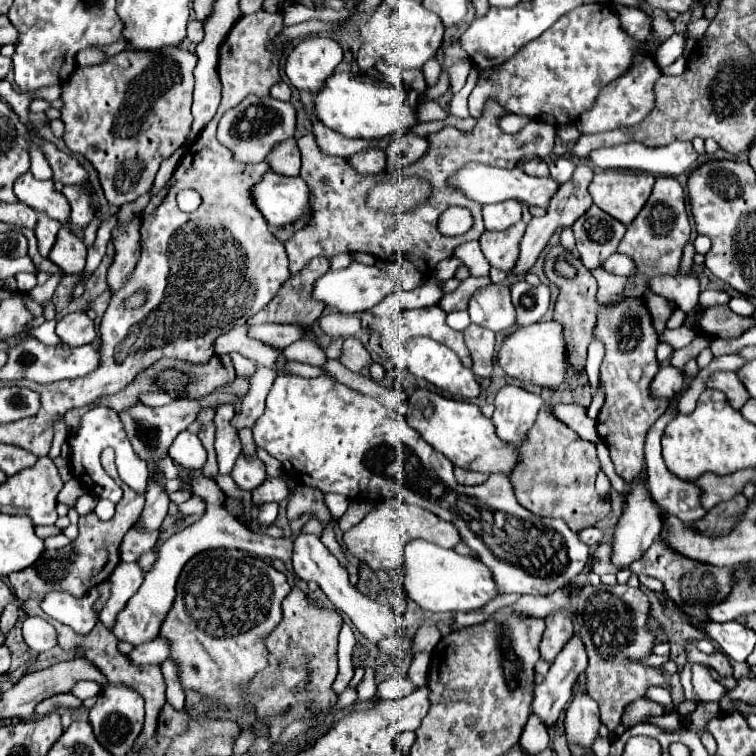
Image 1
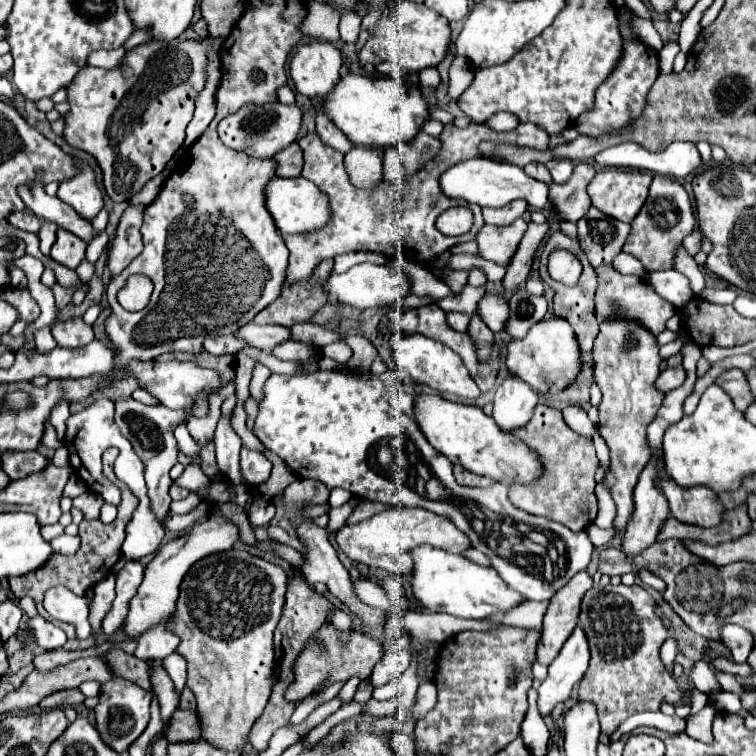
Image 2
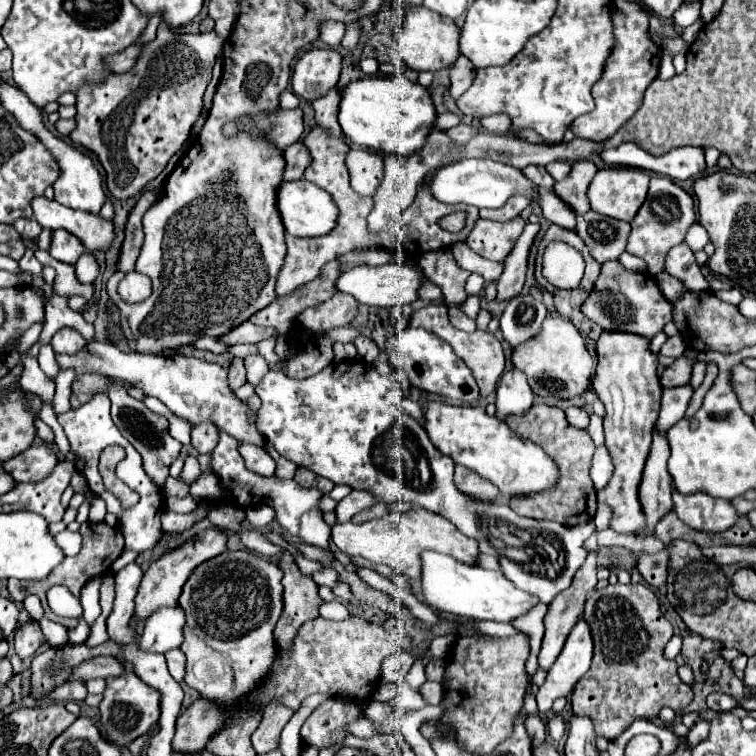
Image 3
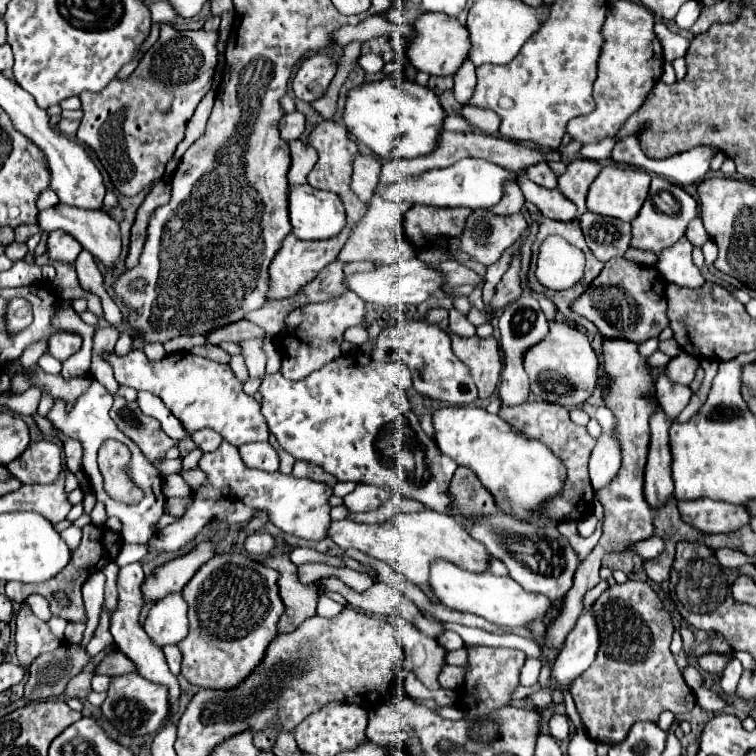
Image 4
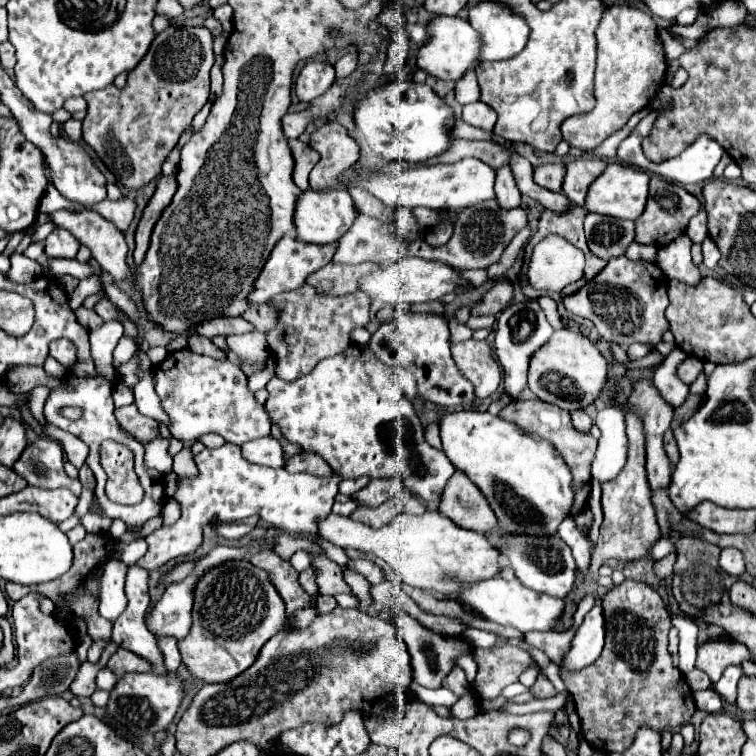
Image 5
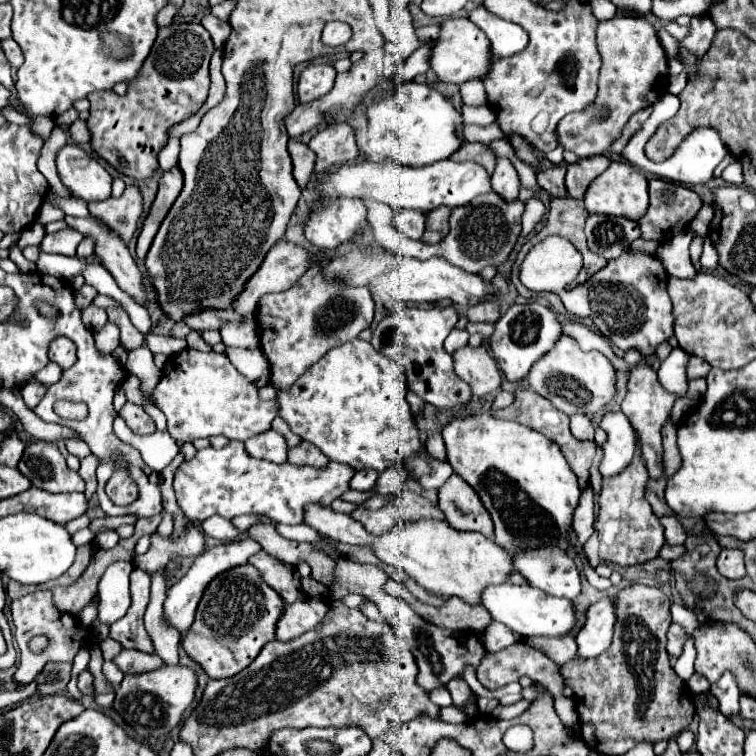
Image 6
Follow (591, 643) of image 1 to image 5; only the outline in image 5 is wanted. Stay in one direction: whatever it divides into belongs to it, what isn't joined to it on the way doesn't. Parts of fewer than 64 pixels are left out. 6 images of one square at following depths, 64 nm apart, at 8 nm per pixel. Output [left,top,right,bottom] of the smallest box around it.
[564,580,696,752]

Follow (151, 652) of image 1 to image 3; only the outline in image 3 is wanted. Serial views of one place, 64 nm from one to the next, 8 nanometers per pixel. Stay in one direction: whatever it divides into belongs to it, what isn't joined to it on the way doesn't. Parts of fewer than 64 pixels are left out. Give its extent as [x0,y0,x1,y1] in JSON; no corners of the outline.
[138,606,184,654]

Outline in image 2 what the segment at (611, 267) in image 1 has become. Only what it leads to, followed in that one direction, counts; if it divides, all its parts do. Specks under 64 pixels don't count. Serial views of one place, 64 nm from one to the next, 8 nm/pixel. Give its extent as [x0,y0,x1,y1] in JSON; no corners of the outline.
[612,252,646,276]

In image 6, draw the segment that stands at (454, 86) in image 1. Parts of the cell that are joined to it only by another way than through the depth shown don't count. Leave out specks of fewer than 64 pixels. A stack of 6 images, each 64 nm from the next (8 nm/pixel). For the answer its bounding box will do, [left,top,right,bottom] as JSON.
[460,80,486,106]

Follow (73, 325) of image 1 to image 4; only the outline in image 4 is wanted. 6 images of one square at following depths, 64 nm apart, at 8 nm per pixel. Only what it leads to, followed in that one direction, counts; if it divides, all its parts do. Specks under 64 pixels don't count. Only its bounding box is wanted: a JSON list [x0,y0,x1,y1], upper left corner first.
[50,332,82,362]

